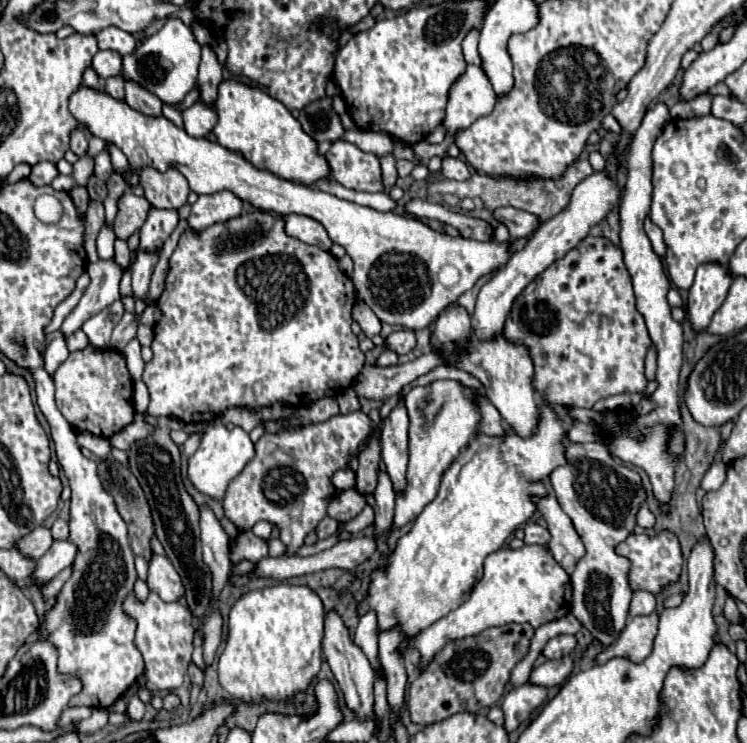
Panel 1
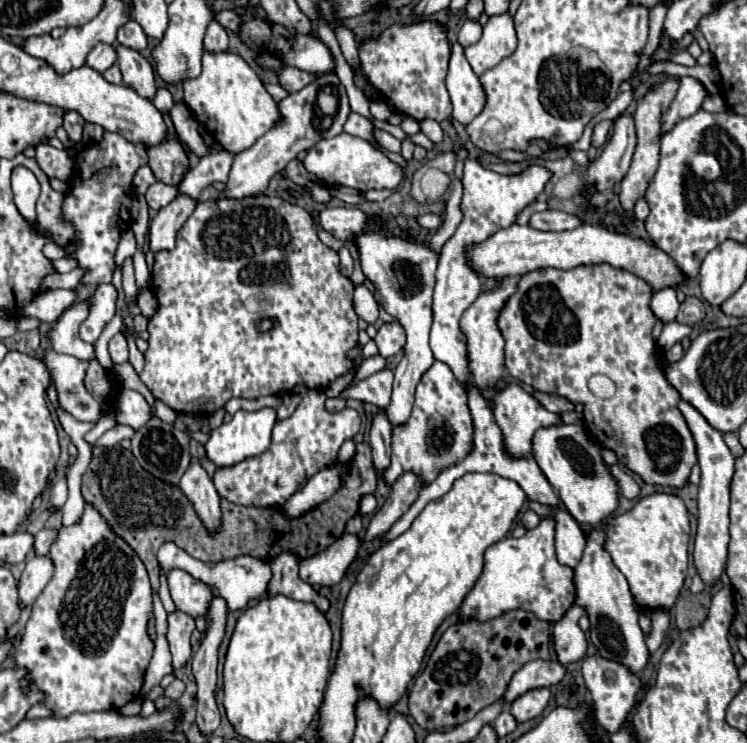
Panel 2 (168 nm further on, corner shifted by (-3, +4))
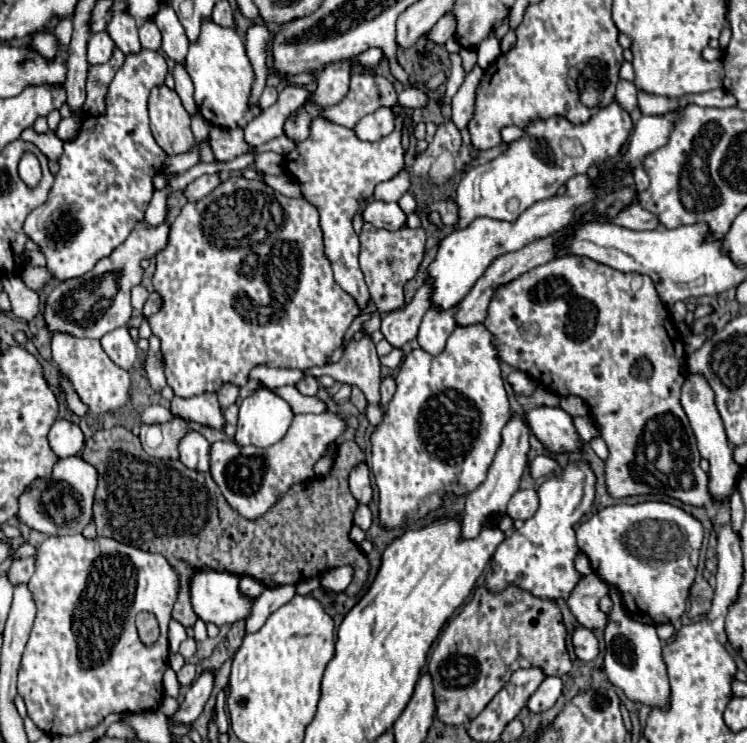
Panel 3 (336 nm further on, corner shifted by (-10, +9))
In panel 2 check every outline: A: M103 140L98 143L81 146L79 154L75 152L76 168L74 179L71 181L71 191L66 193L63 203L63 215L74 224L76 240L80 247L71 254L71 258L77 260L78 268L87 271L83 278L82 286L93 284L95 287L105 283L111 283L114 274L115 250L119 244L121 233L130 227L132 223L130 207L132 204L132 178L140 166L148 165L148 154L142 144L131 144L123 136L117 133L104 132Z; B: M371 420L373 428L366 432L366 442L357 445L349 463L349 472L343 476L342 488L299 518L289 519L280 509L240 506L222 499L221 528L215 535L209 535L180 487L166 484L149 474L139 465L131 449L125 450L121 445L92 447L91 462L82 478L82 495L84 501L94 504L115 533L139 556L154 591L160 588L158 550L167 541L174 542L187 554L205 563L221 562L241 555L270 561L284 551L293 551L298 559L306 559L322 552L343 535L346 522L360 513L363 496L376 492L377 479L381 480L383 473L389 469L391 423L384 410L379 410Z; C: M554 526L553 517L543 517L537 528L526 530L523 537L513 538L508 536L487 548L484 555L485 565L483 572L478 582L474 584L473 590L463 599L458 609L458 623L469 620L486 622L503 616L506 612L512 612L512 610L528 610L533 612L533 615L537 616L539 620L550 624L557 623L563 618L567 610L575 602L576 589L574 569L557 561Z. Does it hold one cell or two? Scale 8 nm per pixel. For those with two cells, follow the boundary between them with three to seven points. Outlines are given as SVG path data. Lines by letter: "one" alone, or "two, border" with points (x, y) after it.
A: one
B: two, border (366, 440), (371, 449), (372, 464), (377, 478)
C: one

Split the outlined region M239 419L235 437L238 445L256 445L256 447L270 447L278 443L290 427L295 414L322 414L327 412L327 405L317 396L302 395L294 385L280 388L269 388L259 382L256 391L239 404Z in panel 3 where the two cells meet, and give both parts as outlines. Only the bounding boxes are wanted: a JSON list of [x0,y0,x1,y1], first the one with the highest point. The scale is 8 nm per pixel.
[[233,382,295,448],[273,385,327,414]]

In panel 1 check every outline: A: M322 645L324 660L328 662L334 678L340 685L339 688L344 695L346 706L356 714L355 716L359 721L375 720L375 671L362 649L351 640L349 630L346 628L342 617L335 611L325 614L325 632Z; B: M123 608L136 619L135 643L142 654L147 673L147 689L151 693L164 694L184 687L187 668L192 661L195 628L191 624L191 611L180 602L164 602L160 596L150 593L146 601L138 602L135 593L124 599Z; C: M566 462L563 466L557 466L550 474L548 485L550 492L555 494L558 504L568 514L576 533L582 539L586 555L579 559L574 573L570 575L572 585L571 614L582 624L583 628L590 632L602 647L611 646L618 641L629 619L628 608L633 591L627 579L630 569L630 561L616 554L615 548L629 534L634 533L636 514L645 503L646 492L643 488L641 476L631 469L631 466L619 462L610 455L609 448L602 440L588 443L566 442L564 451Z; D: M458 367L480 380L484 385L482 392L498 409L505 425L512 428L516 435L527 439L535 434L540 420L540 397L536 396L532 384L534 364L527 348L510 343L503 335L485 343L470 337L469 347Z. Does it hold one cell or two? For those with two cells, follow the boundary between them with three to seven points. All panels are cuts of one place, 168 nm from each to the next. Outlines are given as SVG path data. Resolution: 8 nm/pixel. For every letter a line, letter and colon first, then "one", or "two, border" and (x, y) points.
A: one
B: one
C: one
D: one

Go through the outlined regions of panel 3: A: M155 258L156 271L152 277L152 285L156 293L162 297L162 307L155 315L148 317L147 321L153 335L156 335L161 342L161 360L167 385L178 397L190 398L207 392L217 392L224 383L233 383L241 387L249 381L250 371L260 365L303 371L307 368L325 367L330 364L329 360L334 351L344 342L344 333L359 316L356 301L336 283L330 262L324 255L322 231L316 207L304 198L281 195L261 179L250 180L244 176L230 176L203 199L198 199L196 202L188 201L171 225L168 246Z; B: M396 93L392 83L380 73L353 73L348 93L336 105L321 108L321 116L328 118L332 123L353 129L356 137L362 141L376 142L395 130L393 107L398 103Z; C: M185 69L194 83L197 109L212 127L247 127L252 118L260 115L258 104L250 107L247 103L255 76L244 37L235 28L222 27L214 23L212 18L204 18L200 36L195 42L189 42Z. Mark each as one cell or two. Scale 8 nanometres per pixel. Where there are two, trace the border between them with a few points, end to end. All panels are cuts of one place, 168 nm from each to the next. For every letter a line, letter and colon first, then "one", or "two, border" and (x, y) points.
A: one
B: two, border (392, 108), (390, 106), (376, 108), (366, 114), (353, 128)
C: one

